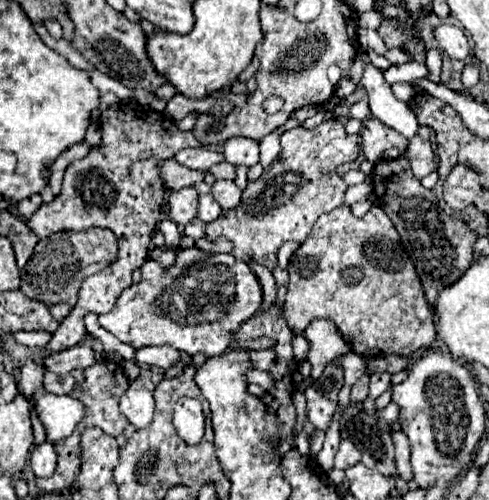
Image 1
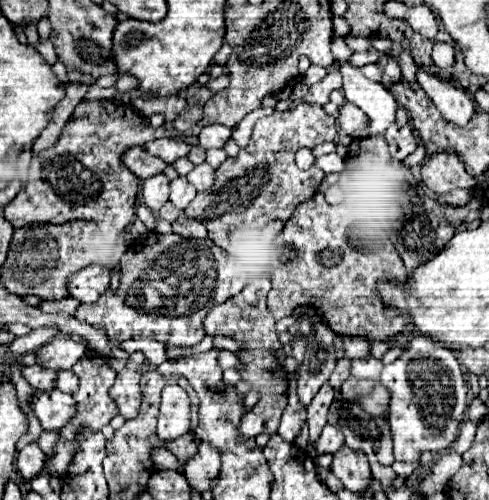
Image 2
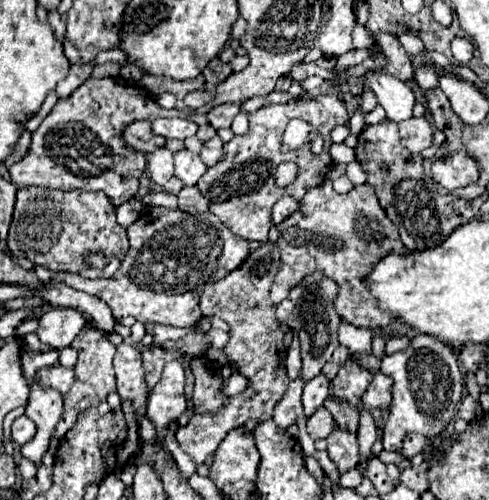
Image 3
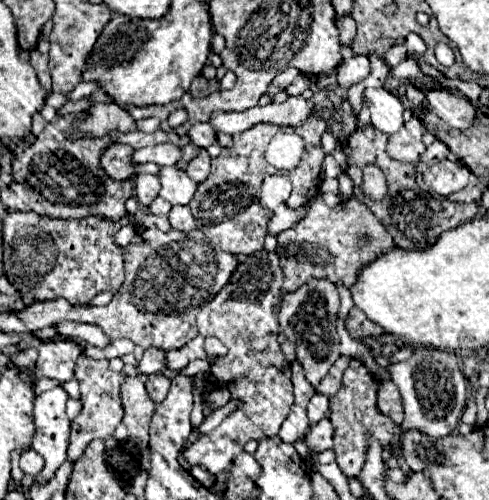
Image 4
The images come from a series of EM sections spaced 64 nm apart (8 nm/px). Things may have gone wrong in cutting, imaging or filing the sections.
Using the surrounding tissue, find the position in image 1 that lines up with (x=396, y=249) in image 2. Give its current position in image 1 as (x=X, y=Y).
(x=416, y=267)

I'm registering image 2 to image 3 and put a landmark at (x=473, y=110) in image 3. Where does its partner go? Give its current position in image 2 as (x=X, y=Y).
(x=459, y=114)

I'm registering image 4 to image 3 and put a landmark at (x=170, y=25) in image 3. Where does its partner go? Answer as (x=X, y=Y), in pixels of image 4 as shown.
(x=151, y=49)

